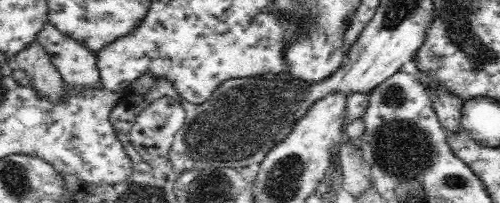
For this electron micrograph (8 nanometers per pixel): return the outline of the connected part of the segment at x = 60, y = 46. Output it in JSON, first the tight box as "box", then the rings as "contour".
{"box":[36,21,102,89],"contour":[[[49,21],[36,35],[36,41],[43,46],[64,83],[74,89],[102,87],[97,53],[88,50],[85,44],[63,34]]]}

